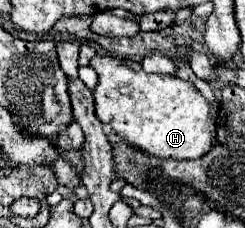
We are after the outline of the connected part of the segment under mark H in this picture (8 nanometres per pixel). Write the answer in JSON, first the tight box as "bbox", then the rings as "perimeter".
{"bbox":[90,55,216,161],"perimeter":[[[110,55],[92,57],[90,67],[98,73],[98,85],[92,91],[98,119],[104,125],[110,125],[114,129],[114,133],[118,133],[130,145],[136,145],[136,149],[142,149],[152,157],[176,159],[176,161],[180,161],[180,159],[198,159],[204,153],[208,153],[208,149],[212,147],[212,141],[214,141],[214,129],[216,129],[214,121],[216,119],[210,111],[208,101],[198,93],[198,89],[192,83],[186,83],[178,77],[144,73],[140,63],[130,61],[130,59],[110,57]]]}

